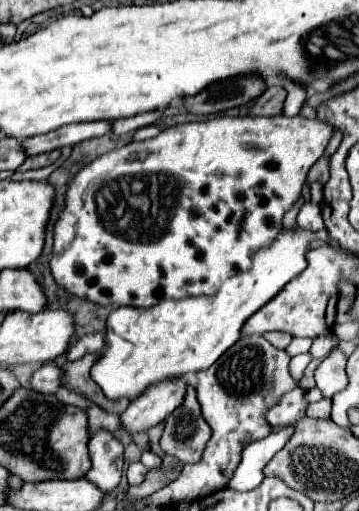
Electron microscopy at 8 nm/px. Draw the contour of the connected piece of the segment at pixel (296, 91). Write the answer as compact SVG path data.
M283 76L279 77L279 81L288 92L283 113L285 115L299 115L299 111L301 111L301 107L303 107L306 100L306 89L302 85L285 79Z

